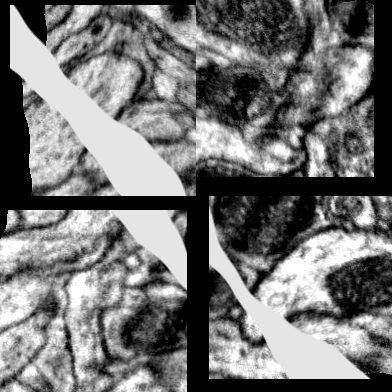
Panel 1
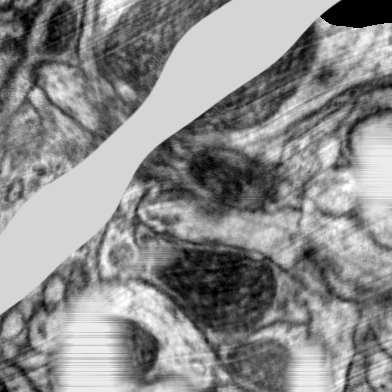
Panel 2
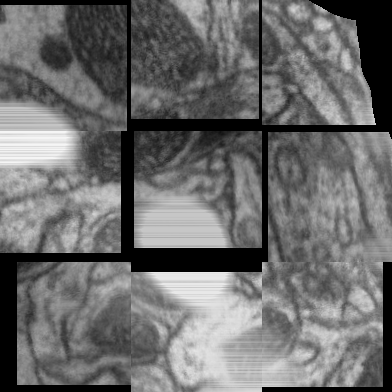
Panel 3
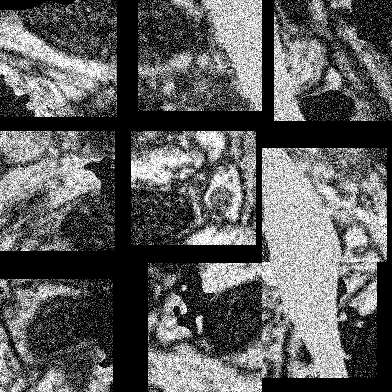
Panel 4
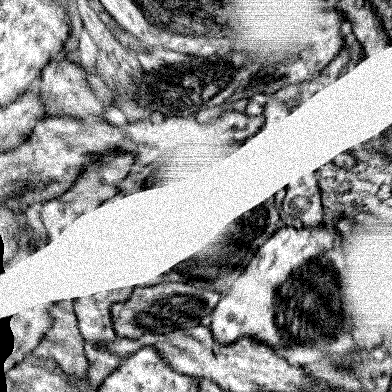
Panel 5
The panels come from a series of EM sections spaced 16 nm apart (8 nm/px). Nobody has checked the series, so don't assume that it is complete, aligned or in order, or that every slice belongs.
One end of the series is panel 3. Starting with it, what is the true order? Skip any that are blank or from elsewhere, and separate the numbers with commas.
3, 5, 1, 2, 4

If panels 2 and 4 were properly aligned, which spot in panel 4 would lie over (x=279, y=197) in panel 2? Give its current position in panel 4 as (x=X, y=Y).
(x=77, y=141)

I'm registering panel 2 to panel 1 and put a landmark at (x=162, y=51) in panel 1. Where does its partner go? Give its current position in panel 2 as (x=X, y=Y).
(x=333, y=115)

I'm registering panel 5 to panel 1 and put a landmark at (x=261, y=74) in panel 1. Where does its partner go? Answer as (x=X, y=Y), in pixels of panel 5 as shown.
(x=224, y=57)

